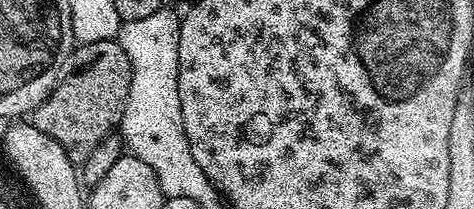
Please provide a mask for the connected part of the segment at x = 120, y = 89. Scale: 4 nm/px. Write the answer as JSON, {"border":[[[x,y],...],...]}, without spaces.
{"border":[[[115,39],[80,43],[59,75],[53,90],[33,112],[33,122],[41,133],[53,137],[72,163],[82,165],[90,153],[123,122],[125,101],[129,101],[131,66],[125,49]]]}

